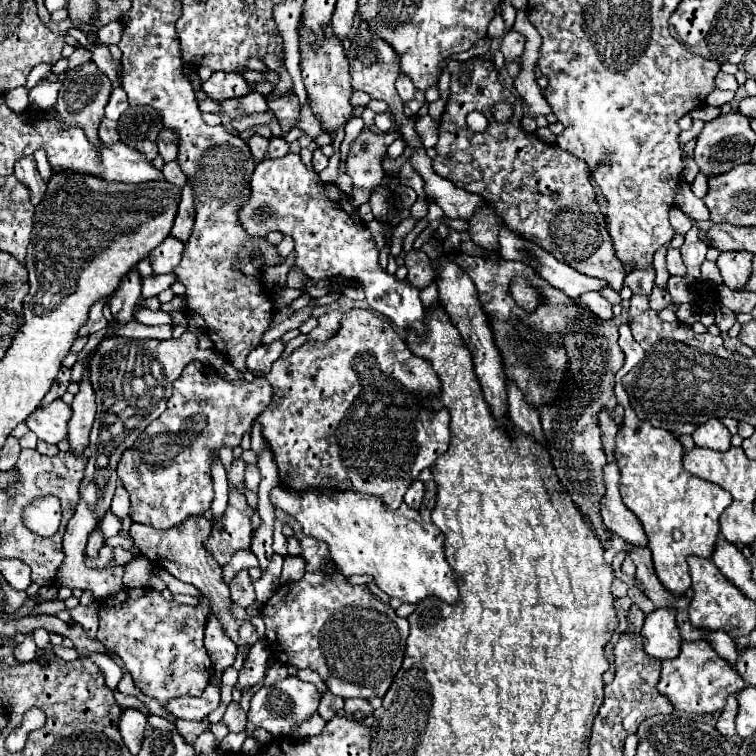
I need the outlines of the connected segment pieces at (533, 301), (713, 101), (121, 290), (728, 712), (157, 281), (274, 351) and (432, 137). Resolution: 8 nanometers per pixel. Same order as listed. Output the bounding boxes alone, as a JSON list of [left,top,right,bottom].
[[509,278,543,312],[707,90,735,107],[109,268,141,324],[715,696,737,736],[143,274,177,296],[247,340,283,374],[415,114,439,148]]

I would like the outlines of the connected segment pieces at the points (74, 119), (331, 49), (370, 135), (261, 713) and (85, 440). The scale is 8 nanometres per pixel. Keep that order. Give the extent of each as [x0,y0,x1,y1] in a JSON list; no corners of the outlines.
[[55,62,111,144],[299,24,353,138],[345,128,401,188],[247,676,319,736],[69,368,95,454]]

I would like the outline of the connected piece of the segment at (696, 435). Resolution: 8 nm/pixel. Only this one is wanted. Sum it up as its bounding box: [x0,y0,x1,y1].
[693,418,731,452]

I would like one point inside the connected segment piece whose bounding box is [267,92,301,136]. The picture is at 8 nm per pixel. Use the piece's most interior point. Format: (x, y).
(286, 108)

